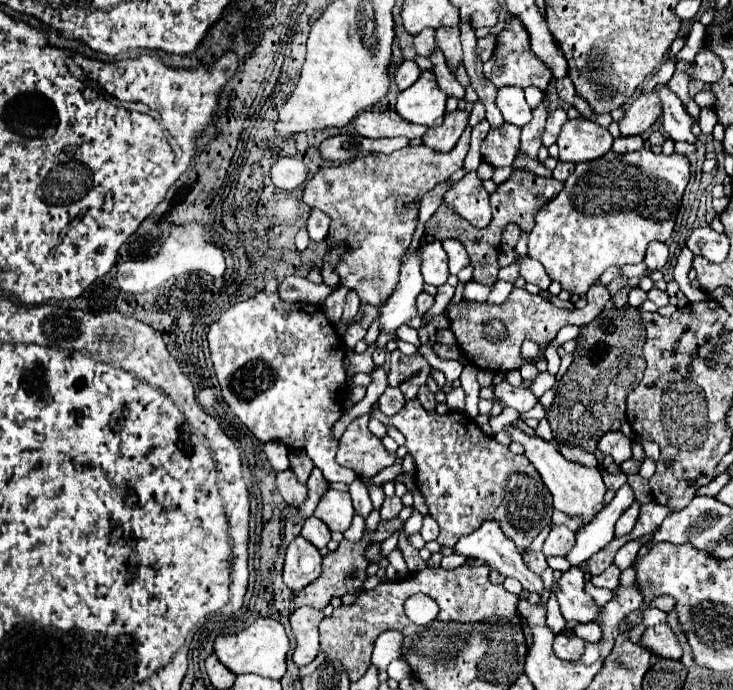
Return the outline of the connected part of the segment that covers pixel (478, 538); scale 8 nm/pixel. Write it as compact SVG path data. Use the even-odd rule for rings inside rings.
M487 520L481 524L479 530L475 530L469 536L463 536L455 544L455 552L463 556L475 556L479 560L485 560L491 568L499 570L503 576L517 578L525 590L537 592L539 596L543 596L545 586L541 578L525 566L521 552L501 532L497 520Z

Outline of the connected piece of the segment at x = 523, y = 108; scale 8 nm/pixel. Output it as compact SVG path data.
M519 86L501 88L497 94L497 106L505 118L505 122L523 128L531 120L531 108L525 102L523 90Z

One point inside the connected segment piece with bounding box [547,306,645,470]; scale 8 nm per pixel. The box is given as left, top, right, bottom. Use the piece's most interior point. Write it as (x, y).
(590, 400)

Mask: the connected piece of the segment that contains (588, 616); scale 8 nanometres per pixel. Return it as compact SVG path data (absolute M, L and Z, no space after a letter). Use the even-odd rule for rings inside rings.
M571 568L563 572L561 580L555 584L555 594L565 620L575 622L597 622L603 606L595 604L585 592L585 574L581 568Z

